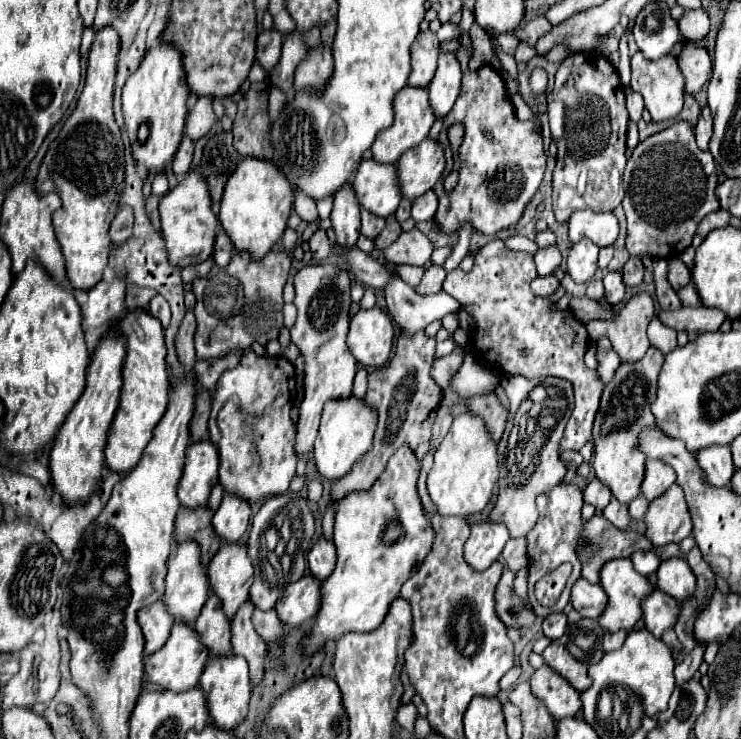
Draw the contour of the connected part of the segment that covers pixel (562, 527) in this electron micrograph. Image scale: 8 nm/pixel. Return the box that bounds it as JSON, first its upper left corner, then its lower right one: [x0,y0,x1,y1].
[527,483,583,617]

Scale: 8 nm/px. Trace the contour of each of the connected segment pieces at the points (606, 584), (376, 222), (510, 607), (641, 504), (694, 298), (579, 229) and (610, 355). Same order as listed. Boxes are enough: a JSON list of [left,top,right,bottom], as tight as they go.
[[597,559,653,633],[361,209,385,239],[495,569,535,629],[629,495,647,519],[677,283,701,305],[569,211,619,247],[595,335,621,385]]

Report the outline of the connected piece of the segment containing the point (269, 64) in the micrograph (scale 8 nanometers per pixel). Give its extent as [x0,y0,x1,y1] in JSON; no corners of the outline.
[257,29,283,77]

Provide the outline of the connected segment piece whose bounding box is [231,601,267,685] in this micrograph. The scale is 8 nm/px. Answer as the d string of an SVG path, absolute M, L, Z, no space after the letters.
M247 601L241 605L237 611L235 619L231 621L231 645L233 645L233 655L241 655L249 663L251 671L251 681L253 685L259 685L265 675L265 659L267 659L267 643L257 635L253 623L253 603Z

